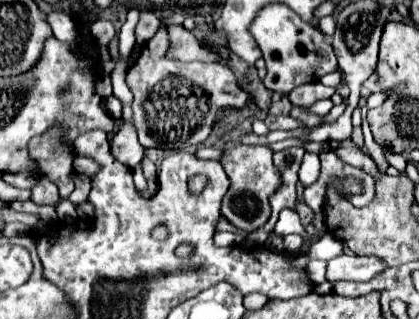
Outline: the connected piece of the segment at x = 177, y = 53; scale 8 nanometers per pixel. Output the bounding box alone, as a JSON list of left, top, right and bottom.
[166,24,218,62]

